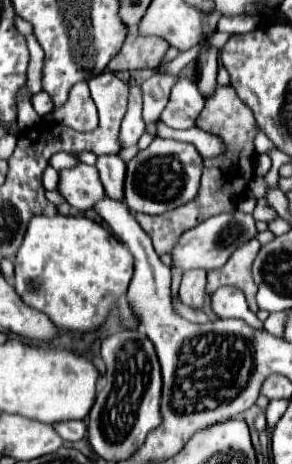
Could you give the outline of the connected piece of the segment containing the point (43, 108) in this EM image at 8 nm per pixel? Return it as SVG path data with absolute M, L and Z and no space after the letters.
M41 90L39 94L35 94L31 102L33 102L35 112L37 112L41 118L45 118L45 116L53 110L53 102L49 100L49 96L45 96L45 92L43 92L43 90Z

